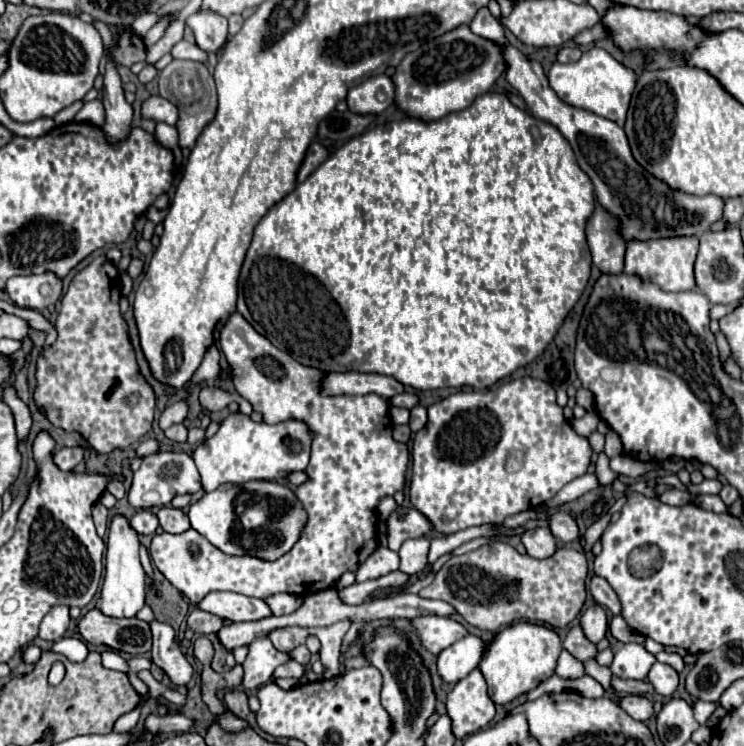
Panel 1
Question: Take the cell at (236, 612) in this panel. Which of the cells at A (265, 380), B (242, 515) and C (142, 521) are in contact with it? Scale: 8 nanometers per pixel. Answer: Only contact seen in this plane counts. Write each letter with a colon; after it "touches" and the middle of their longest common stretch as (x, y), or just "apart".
A: touches (230, 591)
B: apart
C: apart

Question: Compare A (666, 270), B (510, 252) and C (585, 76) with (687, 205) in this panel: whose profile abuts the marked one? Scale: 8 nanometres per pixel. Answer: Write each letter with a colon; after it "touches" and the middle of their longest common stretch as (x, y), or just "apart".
A: touches (661, 237)
B: touches (569, 146)
C: touches (580, 107)

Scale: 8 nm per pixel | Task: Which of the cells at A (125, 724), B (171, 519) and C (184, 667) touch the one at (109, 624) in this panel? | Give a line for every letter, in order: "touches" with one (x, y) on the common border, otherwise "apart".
A: apart
B: apart
C: touches (151, 637)

